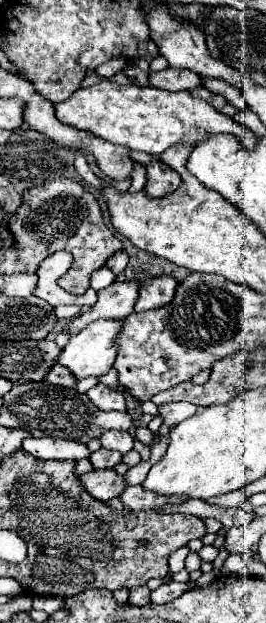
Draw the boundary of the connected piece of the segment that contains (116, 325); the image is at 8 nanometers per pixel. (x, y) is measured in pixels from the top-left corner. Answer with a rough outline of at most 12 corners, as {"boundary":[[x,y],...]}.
{"boundary":[[120,321],[90,323],[58,363],[78,381],[106,375]]}

